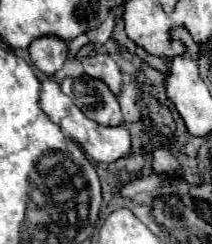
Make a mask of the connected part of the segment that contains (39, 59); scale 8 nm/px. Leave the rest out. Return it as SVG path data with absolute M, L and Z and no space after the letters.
M40 37L30 45L32 63L46 75L54 75L68 57L68 43L58 37Z

